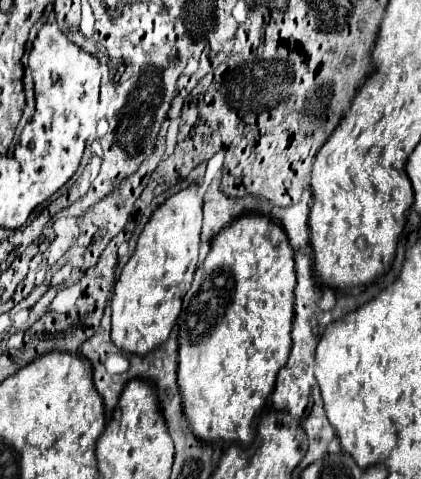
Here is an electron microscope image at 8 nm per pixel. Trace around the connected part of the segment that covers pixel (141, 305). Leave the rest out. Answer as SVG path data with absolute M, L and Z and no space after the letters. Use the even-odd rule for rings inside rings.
M192 184L174 196L170 196L162 206L156 208L148 224L144 226L132 258L126 262L112 296L112 340L122 352L132 352L138 356L148 354L152 348L168 340L168 334L182 310L182 298L192 284L194 272L198 268L198 248L200 248L200 226L202 226L202 202L198 198L198 186Z

